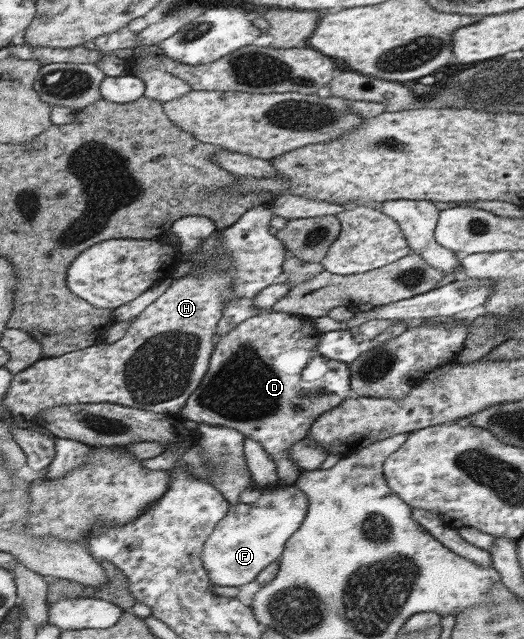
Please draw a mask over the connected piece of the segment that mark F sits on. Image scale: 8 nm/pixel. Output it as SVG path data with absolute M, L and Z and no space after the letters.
M276 483L274 492L270 492L269 488L267 491L262 490L262 494L256 502L250 504L238 503L238 505L230 504L225 519L215 526L213 532L206 539L204 547L202 547L202 564L204 564L204 568L206 568L206 572L208 572L213 584L216 586L239 587L255 580L256 576L266 566L280 560L286 541L302 525L306 511L308 511L308 498L296 484L282 486L282 491L280 491L280 485Z

